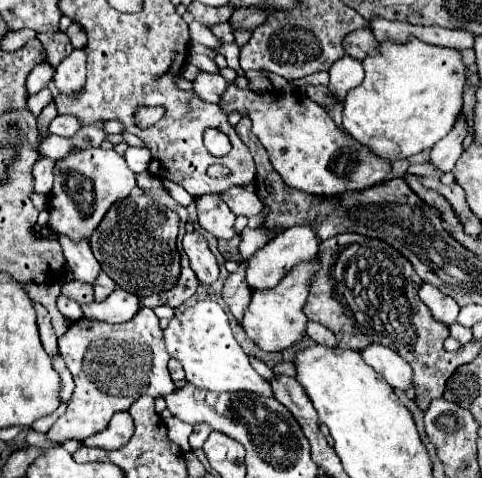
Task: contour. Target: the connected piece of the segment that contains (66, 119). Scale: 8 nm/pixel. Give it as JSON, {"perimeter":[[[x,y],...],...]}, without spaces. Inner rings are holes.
{"perimeter":[[[58,114],[50,124],[52,134],[66,136],[66,138],[72,138],[78,132],[78,128],[82,128],[82,122],[72,114]]]}

